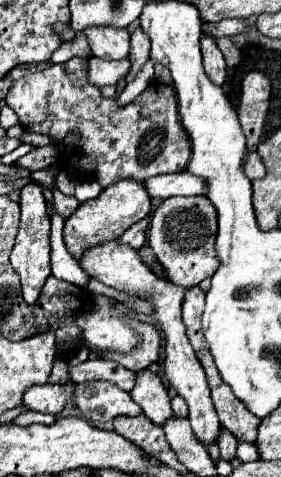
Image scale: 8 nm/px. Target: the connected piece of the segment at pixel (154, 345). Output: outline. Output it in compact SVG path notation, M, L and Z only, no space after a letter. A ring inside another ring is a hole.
M131 321L131 327L141 333L143 345L139 345L139 349L135 353L129 353L127 357L111 357L111 361L117 361L119 365L127 367L129 371L141 371L141 369L147 369L151 363L159 361L161 335L159 335L159 329L151 323Z

